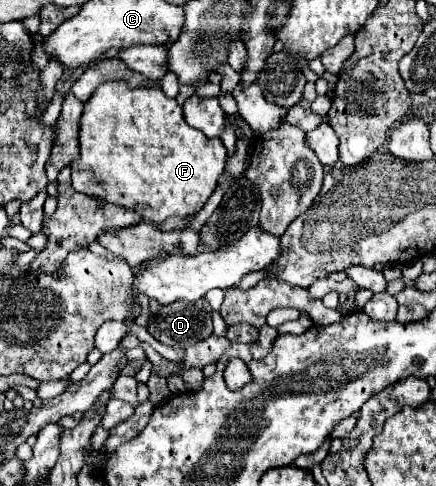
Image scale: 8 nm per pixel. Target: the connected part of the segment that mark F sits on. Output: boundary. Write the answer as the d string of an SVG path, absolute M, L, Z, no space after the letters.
M126 82L100 84L84 104L80 118L80 156L70 164L72 186L96 200L106 200L138 212L144 220L156 224L168 216L190 216L202 210L216 188L218 176L226 164L226 148L218 138L206 138L190 128L182 116L182 106L166 98L160 86L128 88Z

